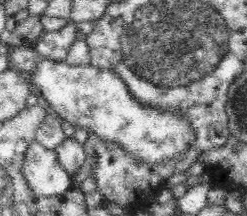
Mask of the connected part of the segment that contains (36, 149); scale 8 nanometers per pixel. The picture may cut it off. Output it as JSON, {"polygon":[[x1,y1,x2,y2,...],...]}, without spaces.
{"polygon":[[37,140,27,148,22,170,29,187,34,191,35,195,45,195,54,198,56,195,74,188,70,175,59,163,56,150,47,149,47,147,41,145]]}

